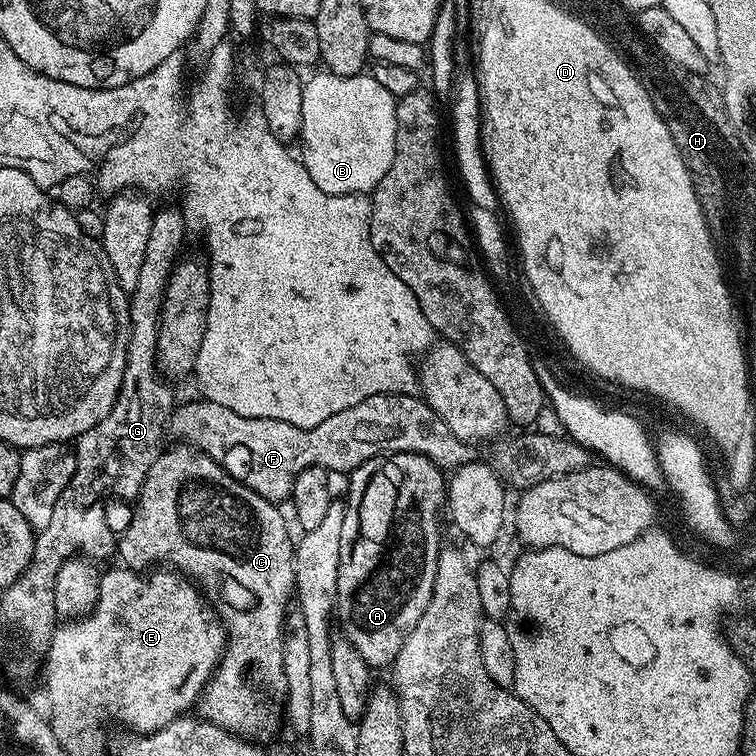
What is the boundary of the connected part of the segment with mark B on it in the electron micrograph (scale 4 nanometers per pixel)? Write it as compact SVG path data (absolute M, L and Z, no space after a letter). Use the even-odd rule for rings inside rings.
M320 70L317 76L307 77L302 90L302 126L298 137L304 143L302 159L314 186L326 194L335 196L359 196L370 194L386 178L390 162L396 153L397 97L374 82L371 74L358 76L336 76L327 70Z

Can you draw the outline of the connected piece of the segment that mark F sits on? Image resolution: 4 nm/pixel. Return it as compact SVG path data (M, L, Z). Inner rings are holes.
M387 392L381 396L371 396L358 406L350 406L346 410L338 410L326 422L313 428L300 428L291 420L271 420L270 418L246 418L242 414L234 414L226 406L218 406L218 402L210 402L203 398L195 398L189 404L175 409L170 421L170 432L177 436L189 448L205 452L218 466L226 469L238 482L242 482L254 494L273 502L287 501L292 494L292 484L296 476L308 467L324 467L329 473L344 472L350 474L358 466L362 466L370 458L383 456L389 452L413 452L430 458L441 470L455 470L461 464L473 459L471 443L459 440L458 437L442 422L442 418L423 399L416 394L393 394Z

